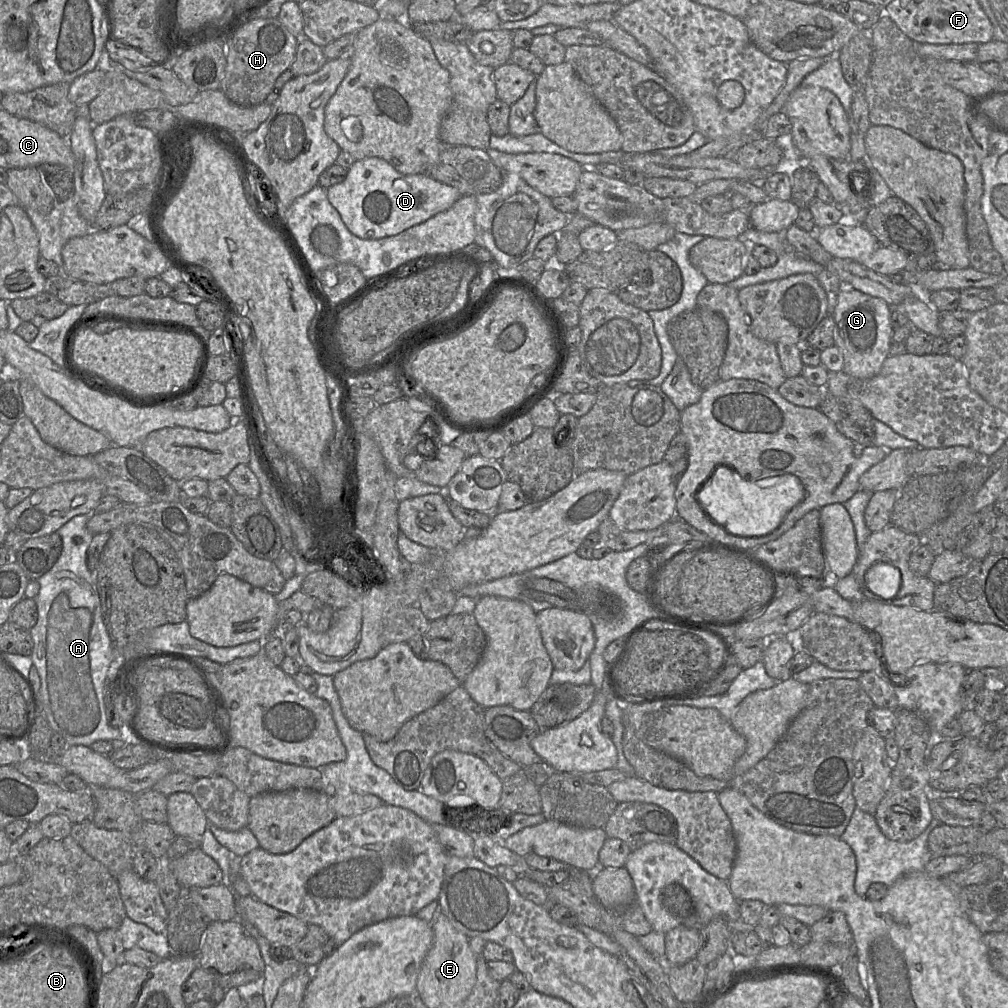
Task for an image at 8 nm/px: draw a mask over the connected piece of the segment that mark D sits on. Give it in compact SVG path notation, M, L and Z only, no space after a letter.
M379 157L355 160L344 181L329 187L326 194L348 230L366 240L397 235L447 210L461 197L456 188L428 174L402 174Z

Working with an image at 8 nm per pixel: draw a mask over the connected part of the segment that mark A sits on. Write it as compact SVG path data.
M78 515L70 519L57 533L62 539L62 551L52 568L37 579L40 589L34 601L37 606L37 621L29 630L32 640L30 657L40 678L40 700L49 727L60 734L68 746L82 745L90 747L98 740L111 741L121 739L129 743L128 731L111 726L108 723L104 695L107 684L113 679L117 667L125 661L104 625L100 600L95 587L95 575L87 568L87 549L92 534L87 528L90 515Z

